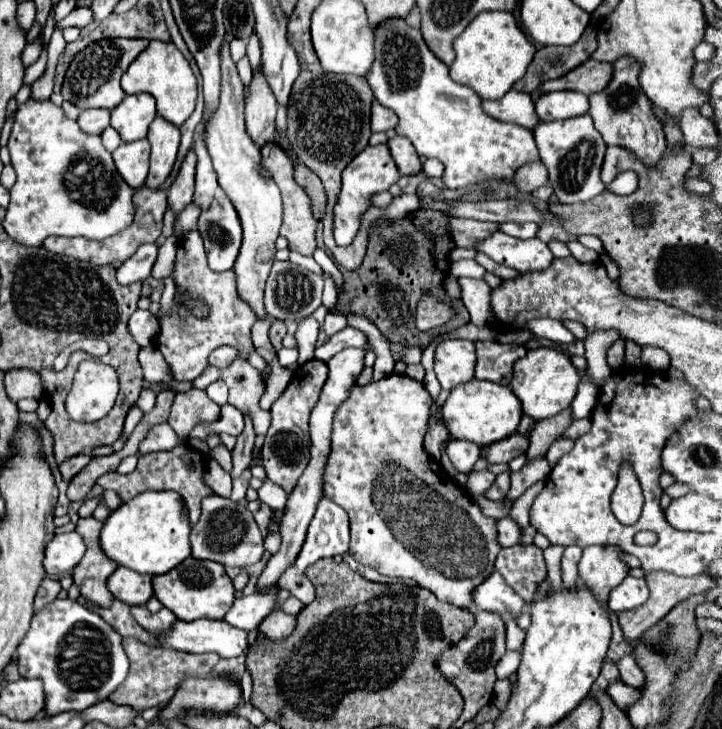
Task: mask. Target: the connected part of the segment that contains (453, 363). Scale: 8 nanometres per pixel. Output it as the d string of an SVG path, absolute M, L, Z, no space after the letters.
M463 339L443 341L435 351L435 373L443 389L453 387L473 379L475 367L475 345Z

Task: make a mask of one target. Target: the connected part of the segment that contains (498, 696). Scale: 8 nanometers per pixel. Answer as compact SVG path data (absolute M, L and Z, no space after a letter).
M497 679L494 685L494 705L500 710L505 709L510 697L510 683L509 680L499 680Z

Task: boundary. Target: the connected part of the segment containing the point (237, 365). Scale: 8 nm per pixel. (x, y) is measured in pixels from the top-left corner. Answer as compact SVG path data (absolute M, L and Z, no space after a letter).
M235 357L235 361L225 369L207 367L192 383L193 387L205 390L210 383L219 379L225 381L229 387L229 403L235 405L239 411L251 415L255 435L265 435L269 429L271 415L269 411L263 411L257 403L257 399L265 391L265 381L257 373L257 369L249 361Z

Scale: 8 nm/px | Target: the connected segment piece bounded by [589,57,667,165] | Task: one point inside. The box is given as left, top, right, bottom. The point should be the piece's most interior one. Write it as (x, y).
(624, 116)

